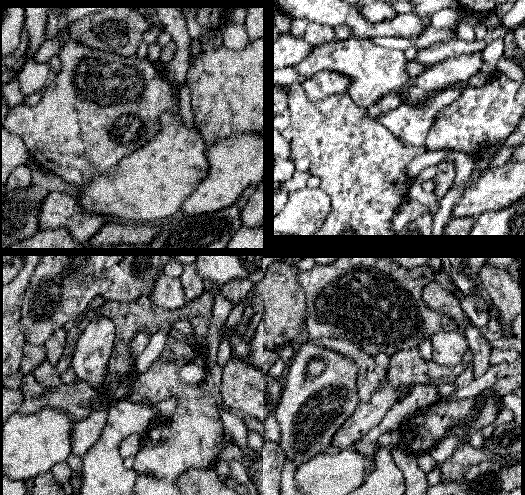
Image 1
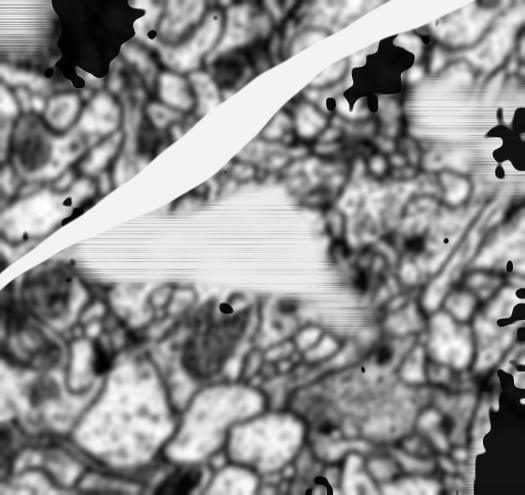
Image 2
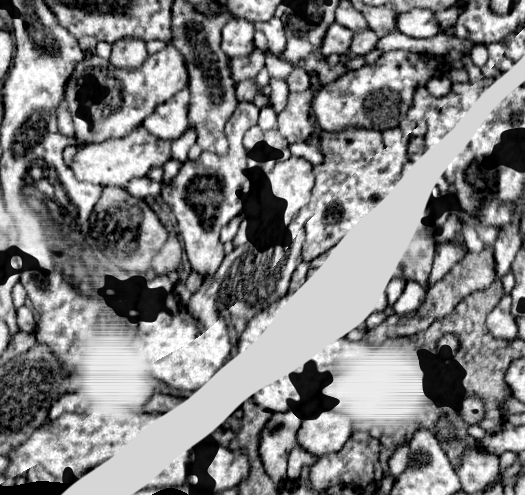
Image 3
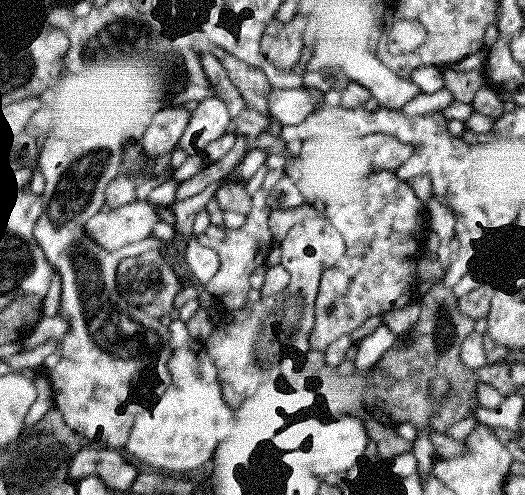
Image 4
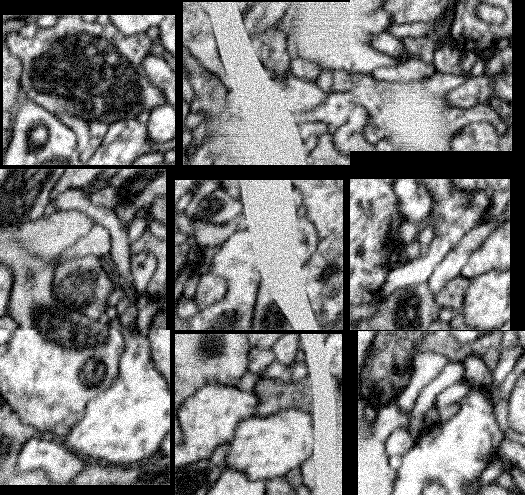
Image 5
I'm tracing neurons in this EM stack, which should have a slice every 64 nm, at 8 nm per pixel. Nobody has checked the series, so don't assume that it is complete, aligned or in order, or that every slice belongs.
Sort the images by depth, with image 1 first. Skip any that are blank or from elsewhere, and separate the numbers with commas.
1, 5, 4, 2, 3

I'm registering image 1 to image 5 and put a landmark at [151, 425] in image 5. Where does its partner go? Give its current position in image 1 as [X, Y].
[181, 182]

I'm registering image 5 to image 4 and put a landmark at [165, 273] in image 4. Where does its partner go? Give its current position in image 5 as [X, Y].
[103, 276]

